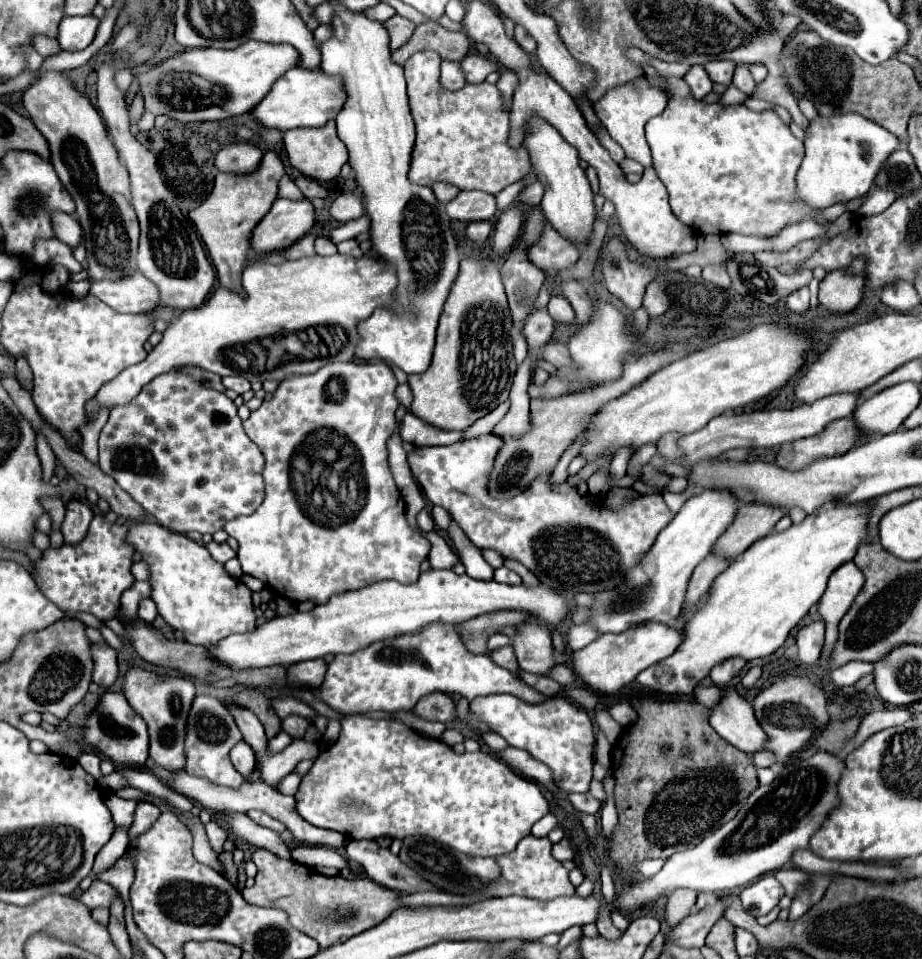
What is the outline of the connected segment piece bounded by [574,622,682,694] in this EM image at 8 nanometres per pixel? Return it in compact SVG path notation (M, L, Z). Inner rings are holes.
M658 622L640 624L640 628L628 628L622 634L604 634L586 648L574 652L574 672L600 694L616 694L620 688L628 686L636 678L636 674L672 656L680 646L680 642L682 642L680 630Z

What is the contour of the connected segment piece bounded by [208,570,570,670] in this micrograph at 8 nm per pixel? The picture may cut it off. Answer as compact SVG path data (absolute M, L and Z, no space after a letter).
M428 570L424 574L420 574L420 578L414 584L398 584L396 580L382 580L382 582L374 582L366 588L354 590L354 592L342 592L338 596L332 596L326 604L316 606L310 612L296 612L290 616L282 616L282 618L272 618L266 624L258 626L254 632L246 632L246 634L232 634L226 640L220 640L218 646L210 648L210 656L216 658L220 664L230 666L230 668L264 668L264 666L290 666L284 662L302 662L302 660L312 660L312 658L322 658L326 654L352 654L358 652L362 648L368 648L370 644L378 642L378 640L388 640L394 636L404 636L410 632L420 632L426 624L434 624L434 622L442 622L442 624L462 624L470 618L476 618L480 614L488 614L488 612L498 612L498 610L522 610L528 612L532 616L536 616L542 624L546 626L558 626L570 612L570 604L564 596L560 596L558 592L544 588L544 586L508 586L508 584L500 584L496 580L474 580L466 574L456 576L452 570Z

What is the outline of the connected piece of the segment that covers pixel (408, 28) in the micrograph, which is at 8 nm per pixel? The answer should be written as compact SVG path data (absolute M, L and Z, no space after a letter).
M392 16L388 22L384 22L384 26L388 28L388 34L390 34L390 48L392 50L398 50L402 44L408 42L408 38L412 36L416 24L412 20L406 20L402 16Z

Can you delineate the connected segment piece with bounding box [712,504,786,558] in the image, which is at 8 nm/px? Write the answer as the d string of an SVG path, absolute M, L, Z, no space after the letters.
M744 504L732 526L718 538L712 552L726 558L740 556L756 540L768 536L784 514L786 512L782 512L782 508L770 508L770 504Z

